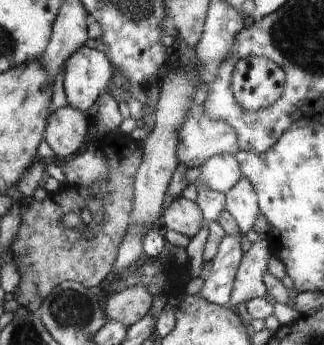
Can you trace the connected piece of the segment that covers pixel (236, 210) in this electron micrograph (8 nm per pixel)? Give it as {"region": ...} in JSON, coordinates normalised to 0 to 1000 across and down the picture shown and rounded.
{"region":[[[747,513],[694,565],[694,606],[722,629],[728,652],[759,678],[781,664],[799,623],[790,554],[772,525]]]}

